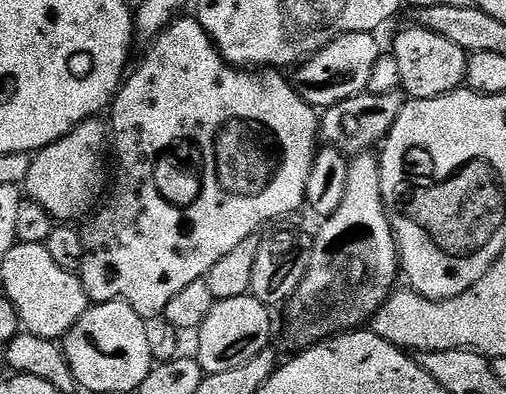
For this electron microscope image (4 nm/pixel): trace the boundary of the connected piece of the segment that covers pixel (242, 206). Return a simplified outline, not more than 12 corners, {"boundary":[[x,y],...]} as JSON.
{"boundary":[[174,19],[80,228],[146,321],[304,208],[318,112]]}

